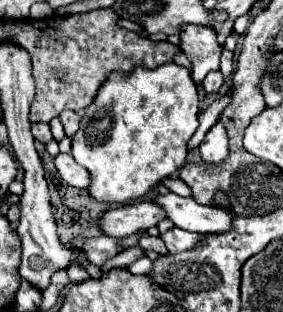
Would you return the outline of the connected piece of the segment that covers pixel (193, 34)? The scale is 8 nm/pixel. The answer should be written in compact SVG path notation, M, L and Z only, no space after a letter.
M183 25L179 49L189 57L193 69L191 77L201 83L209 71L219 69L223 47L215 41L215 31L207 25Z

